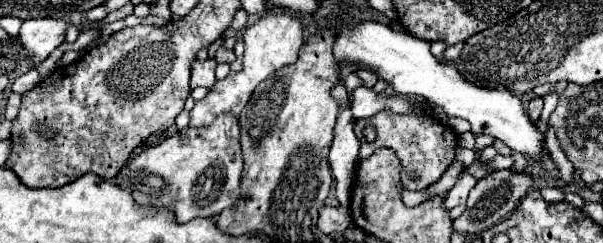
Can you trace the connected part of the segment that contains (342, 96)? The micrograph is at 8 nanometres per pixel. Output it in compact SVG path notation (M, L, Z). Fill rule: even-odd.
M336 82L332 88L332 96L340 106L340 114L334 128L334 142L330 148L330 168L336 178L336 196L342 206L348 206L350 200L350 188L354 180L354 170L358 164L358 150L360 140L354 132L354 116L350 112L348 102L348 90L344 82Z

